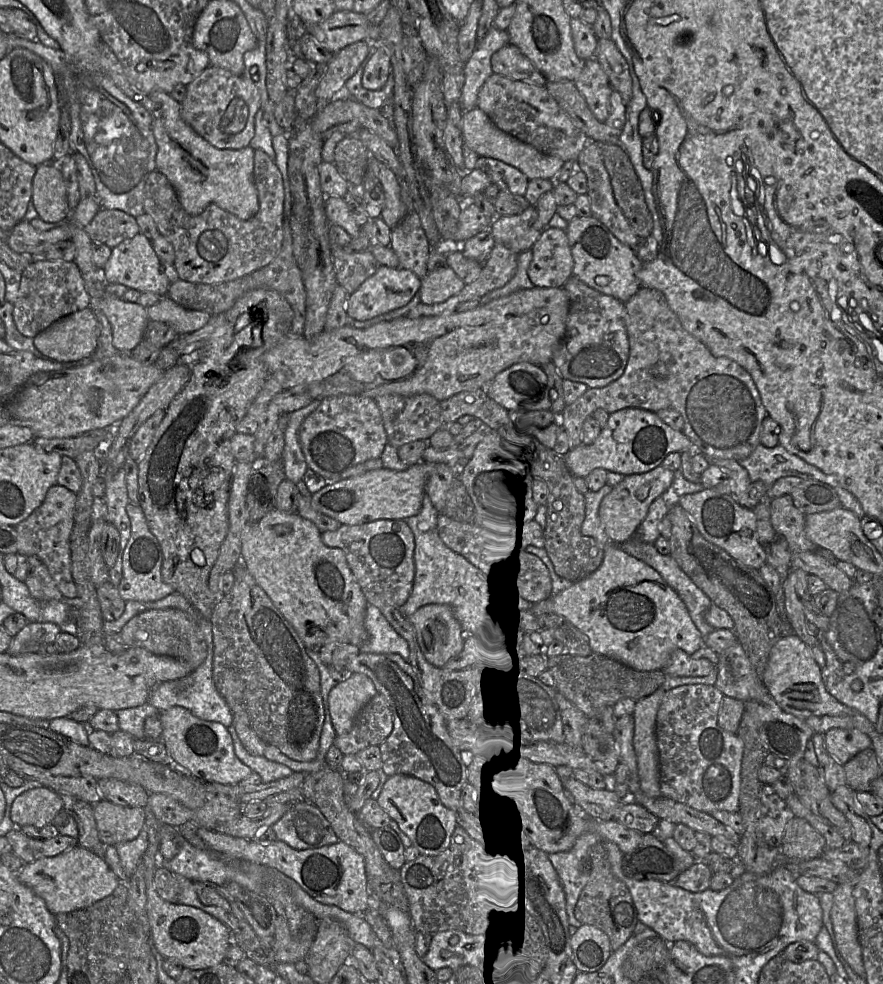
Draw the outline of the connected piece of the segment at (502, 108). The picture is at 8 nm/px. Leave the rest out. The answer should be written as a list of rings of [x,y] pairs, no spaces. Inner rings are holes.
[[[493,73],[480,88],[476,107],[483,110],[500,130],[563,161],[577,161],[590,141],[560,108],[546,86],[536,86]]]

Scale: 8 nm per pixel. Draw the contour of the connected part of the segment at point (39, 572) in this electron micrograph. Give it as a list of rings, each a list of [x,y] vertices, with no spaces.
[[[27,557],[28,576],[25,583],[31,596],[38,601],[62,600],[63,595],[57,588],[46,565],[37,557]]]

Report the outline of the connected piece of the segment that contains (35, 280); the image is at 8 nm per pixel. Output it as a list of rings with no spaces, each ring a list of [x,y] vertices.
[[[35,260],[22,272],[18,298],[13,303],[13,320],[23,335],[34,338],[60,318],[89,307],[90,301],[91,297],[85,288],[82,273],[74,261]]]

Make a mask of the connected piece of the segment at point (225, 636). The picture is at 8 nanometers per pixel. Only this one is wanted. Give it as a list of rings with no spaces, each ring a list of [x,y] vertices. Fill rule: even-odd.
[[[238,565],[233,569],[235,576],[235,583],[231,591],[218,598],[218,602],[213,610],[210,618],[212,627],[213,639],[213,663],[212,663],[212,676],[214,685],[225,700],[229,709],[233,714],[244,713],[250,727],[256,735],[266,744],[277,747],[288,758],[300,762],[311,761],[316,758],[319,748],[320,736],[325,721],[325,711],[323,698],[320,688],[320,674],[312,659],[307,655],[306,648],[294,630],[293,626],[284,618],[281,612],[274,606],[267,594],[257,585],[253,577],[242,565]]]

